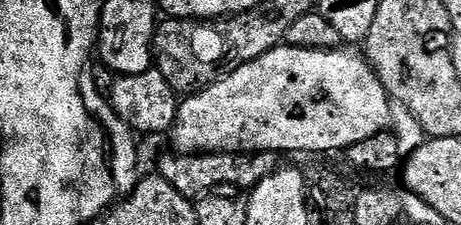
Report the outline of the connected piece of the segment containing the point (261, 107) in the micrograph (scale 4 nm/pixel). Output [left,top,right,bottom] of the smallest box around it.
[171,44,391,156]

